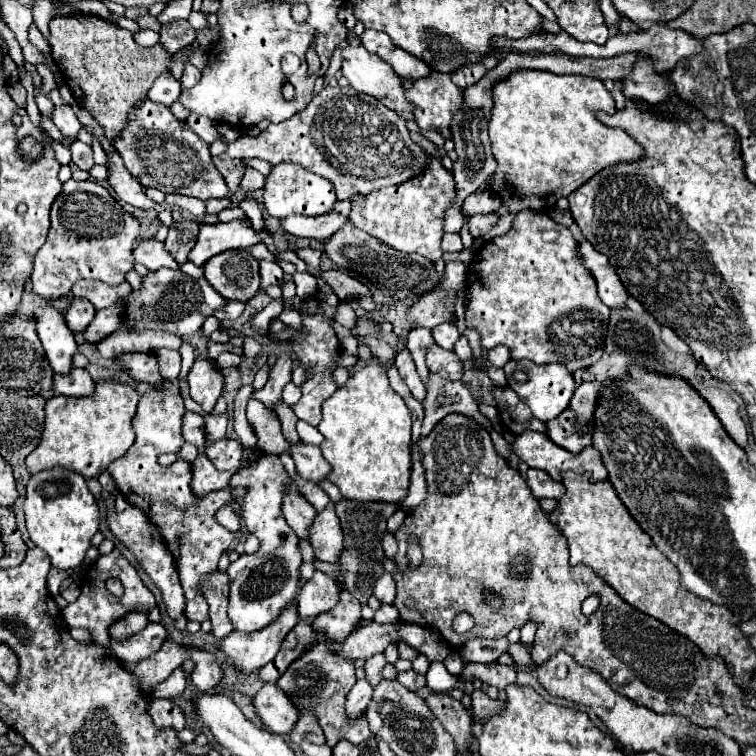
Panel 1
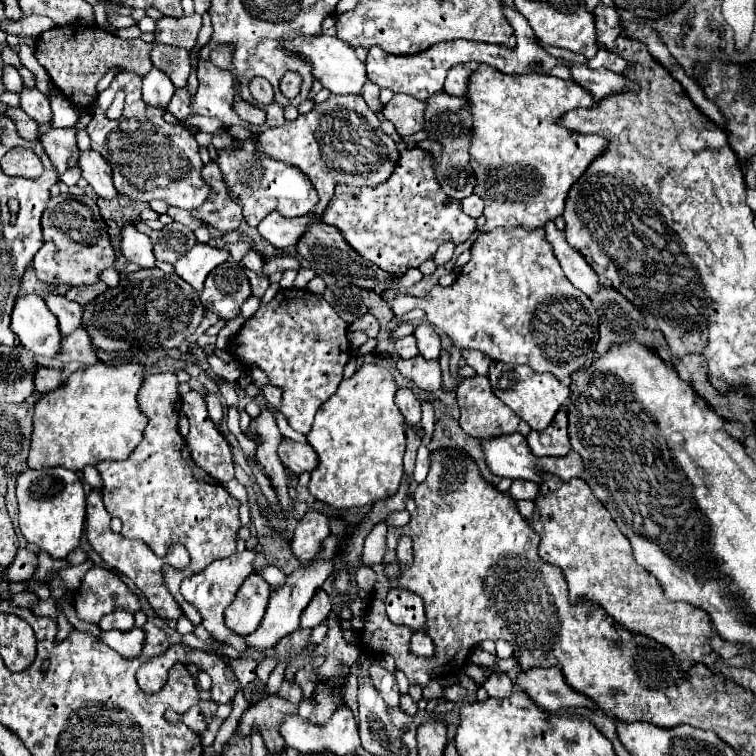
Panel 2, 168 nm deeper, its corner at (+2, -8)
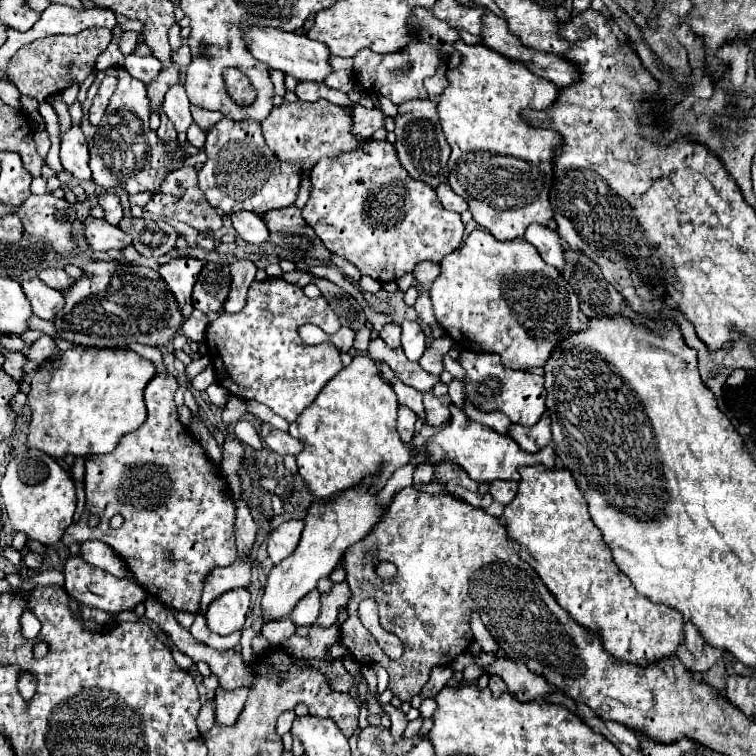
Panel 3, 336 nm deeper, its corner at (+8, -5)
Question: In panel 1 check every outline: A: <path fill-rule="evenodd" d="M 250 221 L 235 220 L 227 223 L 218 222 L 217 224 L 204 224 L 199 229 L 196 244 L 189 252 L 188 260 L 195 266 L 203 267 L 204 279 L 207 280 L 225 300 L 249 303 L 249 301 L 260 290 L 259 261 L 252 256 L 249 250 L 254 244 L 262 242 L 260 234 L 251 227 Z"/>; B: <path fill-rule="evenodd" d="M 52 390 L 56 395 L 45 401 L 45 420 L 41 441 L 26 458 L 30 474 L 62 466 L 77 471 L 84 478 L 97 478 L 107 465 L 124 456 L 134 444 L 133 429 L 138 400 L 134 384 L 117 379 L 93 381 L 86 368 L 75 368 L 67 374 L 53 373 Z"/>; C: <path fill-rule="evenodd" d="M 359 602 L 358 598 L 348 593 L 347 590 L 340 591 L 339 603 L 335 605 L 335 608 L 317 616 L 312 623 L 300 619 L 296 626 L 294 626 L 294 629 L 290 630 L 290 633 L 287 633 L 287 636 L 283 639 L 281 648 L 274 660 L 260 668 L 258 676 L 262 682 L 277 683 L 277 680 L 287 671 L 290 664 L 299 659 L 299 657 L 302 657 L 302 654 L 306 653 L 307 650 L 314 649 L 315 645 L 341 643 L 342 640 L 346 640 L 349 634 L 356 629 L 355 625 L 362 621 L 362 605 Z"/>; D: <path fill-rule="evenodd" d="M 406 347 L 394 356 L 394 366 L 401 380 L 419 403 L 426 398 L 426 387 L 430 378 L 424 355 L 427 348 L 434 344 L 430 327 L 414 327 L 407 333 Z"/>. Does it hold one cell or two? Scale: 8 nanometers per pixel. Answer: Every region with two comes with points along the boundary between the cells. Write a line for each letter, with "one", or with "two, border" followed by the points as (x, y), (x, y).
A: two, border (248, 249), (227, 249), (224, 252), (215, 254), (203, 266)
B: two, border (96, 381), (93, 392), (90, 394), (75, 396), (55, 393)
C: two, border (312, 622), (322, 631), (331, 642)
D: two, border (405, 347), (412, 358), (420, 381), (426, 386)

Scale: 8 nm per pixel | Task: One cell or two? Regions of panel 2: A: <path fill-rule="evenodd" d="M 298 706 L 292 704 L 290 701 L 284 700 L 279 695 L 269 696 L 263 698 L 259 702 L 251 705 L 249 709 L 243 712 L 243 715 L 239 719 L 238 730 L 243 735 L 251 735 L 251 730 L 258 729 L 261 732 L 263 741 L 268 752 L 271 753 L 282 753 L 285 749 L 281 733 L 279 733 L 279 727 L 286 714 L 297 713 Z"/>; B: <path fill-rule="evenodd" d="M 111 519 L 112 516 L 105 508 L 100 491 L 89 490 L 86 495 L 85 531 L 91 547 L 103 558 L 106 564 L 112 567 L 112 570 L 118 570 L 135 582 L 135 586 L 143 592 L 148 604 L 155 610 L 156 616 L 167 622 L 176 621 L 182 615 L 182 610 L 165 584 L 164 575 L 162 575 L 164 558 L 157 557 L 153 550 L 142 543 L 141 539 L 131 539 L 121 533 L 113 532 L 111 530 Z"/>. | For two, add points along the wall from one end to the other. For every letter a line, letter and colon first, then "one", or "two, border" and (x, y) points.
A: one
B: one

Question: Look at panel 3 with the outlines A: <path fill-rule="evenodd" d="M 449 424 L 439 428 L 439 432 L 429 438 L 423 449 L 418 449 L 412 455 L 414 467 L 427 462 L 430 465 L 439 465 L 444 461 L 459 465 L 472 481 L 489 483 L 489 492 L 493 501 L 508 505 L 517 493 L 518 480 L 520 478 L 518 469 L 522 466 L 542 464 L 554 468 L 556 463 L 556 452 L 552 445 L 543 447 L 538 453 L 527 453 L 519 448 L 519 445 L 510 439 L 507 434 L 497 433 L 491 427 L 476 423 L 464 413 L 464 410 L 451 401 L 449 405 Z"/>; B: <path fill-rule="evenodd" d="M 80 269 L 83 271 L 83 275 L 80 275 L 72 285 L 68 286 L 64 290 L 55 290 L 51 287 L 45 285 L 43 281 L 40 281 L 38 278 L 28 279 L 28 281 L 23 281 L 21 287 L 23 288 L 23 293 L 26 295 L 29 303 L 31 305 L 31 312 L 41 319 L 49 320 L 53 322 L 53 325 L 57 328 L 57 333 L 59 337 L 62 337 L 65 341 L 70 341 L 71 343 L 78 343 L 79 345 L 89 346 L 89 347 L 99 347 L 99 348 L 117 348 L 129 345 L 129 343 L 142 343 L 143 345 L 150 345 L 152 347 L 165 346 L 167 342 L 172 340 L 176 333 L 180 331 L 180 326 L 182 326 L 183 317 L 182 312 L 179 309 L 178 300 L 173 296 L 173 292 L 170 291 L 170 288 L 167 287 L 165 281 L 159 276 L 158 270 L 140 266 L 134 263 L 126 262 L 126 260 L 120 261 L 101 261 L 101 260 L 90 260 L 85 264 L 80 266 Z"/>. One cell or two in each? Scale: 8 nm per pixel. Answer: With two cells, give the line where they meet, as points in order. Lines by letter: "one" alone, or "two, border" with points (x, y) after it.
A: two, border (488, 482), (495, 479), (508, 479), (517, 482)
B: two, border (60, 290), (64, 302), (51, 319)

